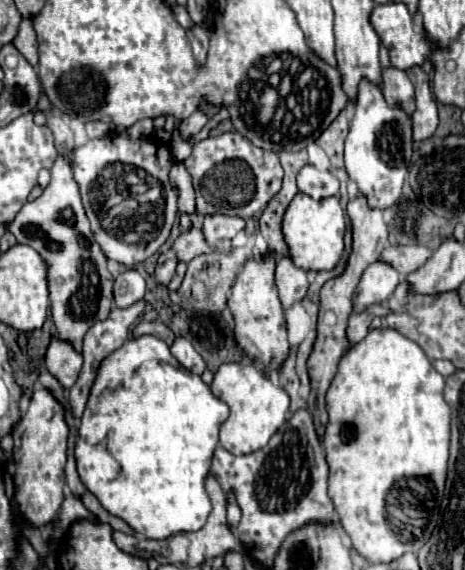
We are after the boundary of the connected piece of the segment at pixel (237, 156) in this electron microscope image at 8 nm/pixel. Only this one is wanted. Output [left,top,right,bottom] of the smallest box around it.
[183,131,283,219]

